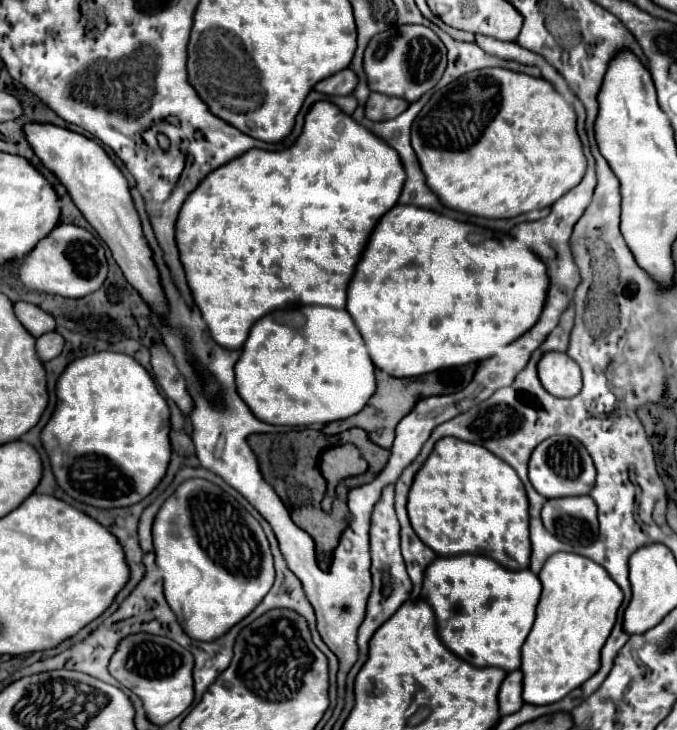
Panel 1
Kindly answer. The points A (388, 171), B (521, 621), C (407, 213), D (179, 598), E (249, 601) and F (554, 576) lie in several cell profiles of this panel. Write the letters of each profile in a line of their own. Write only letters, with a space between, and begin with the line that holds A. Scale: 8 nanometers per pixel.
A
B
C
D E
F

